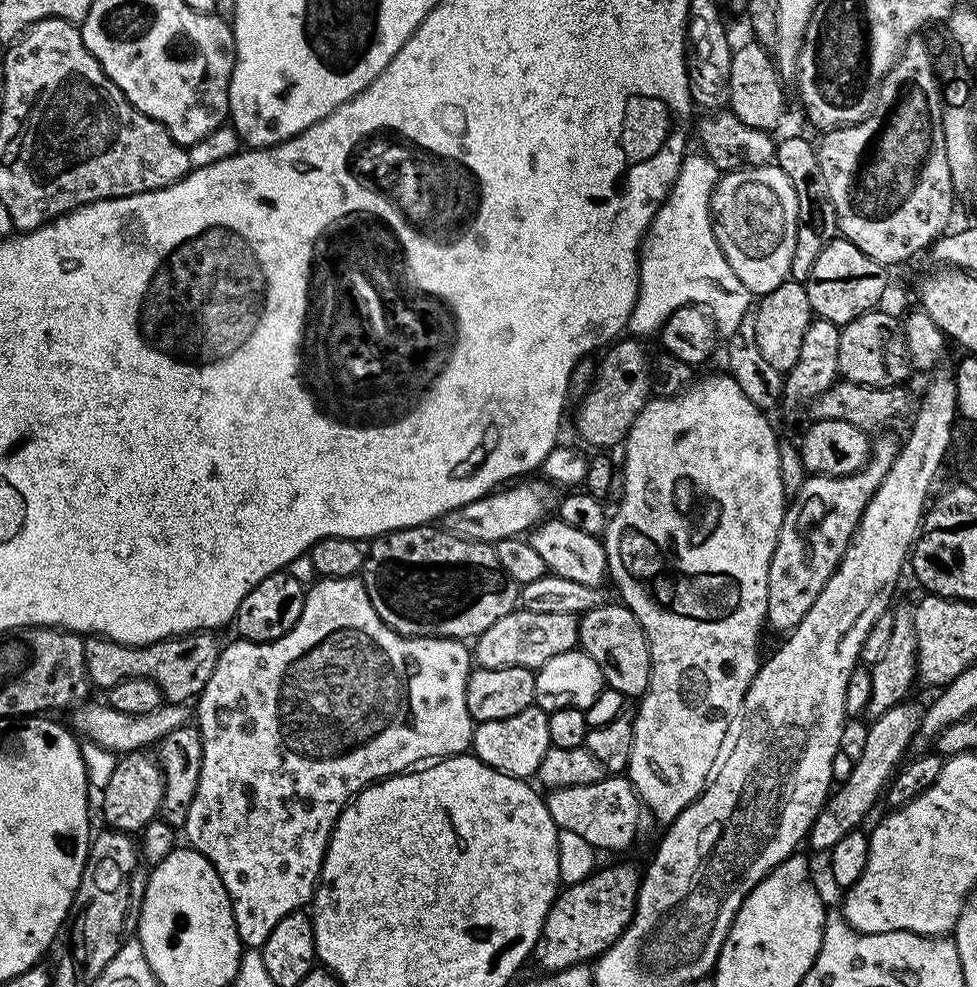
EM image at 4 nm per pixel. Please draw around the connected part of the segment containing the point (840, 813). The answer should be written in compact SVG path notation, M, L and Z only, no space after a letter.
M912 703L890 706L886 714L871 721L872 725L864 736L864 745L860 748L860 757L855 757L850 778L843 781L829 795L824 808L812 824L812 831L808 834L807 843L813 844L821 854L831 850L840 839L846 838L846 834L857 831L861 827L860 823L867 818L868 811L875 806L876 799L879 796L881 799L890 779L905 759L904 754L911 746L912 739L918 736L921 722L924 721L925 705Z

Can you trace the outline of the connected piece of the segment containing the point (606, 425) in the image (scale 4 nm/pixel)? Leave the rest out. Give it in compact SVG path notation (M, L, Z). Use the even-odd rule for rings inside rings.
M620 338L615 341L603 353L596 369L596 377L590 386L590 390L585 394L583 400L579 401L576 412L576 432L588 444L593 444L596 450L610 450L615 446L623 445L625 438L628 436L630 426L634 426L634 418L647 406L652 392L652 377L650 375L650 356L644 353L644 348L639 339Z

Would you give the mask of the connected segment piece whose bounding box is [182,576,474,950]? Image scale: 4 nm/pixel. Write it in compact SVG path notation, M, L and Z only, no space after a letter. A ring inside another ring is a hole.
M347 576L346 578L334 578L333 580L320 578L315 582L317 584L313 588L311 585L307 589L304 605L302 606L302 618L298 618L294 630L290 630L282 638L278 638L269 644L252 644L248 640L236 638L233 639L233 644L225 643L221 647L220 657L214 666L214 674L210 674L210 682L206 682L206 686L200 691L200 695L194 704L194 727L200 731L200 741L202 742L202 770L198 774L198 790L194 790L194 802L190 802L190 814L186 814L186 822L182 832L183 835L188 835L187 843L195 848L196 851L201 852L212 863L214 870L218 870L218 878L222 878L222 886L226 886L226 894L232 903L238 938L241 945L248 950L258 950L261 948L266 942L266 938L270 938L270 930L274 930L274 926L278 926L278 922L282 922L282 918L286 918L286 914L301 911L305 906L311 905L312 898L316 895L316 885L320 882L322 862L324 861L324 855L328 849L328 843L332 837L336 820L340 817L340 811L347 806L349 800L356 793L368 787L369 784L375 784L378 780L386 779L387 776L398 776L402 772L415 769L421 762L435 762L446 756L458 756L467 753L472 742L474 721L470 710L466 710L468 673L473 671L474 668L474 656L470 651L469 645L462 640L447 640L437 636L403 636L398 634L393 628L386 626L386 622L382 622L382 618L378 618L378 610L374 610L374 606L370 602L370 594L366 594L366 586L363 579Z

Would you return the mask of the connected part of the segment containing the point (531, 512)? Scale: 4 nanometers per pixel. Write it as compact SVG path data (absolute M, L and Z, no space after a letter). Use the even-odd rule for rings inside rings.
M536 478L521 479L511 486L490 492L474 502L466 502L466 506L458 506L450 510L442 518L444 531L453 532L458 538L493 546L500 540L527 533L549 514L555 513L558 508L557 485L544 478L532 479Z

